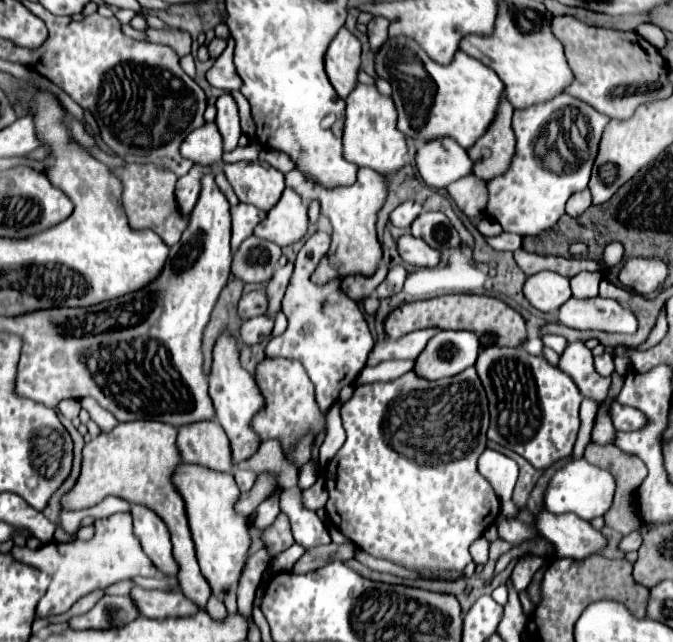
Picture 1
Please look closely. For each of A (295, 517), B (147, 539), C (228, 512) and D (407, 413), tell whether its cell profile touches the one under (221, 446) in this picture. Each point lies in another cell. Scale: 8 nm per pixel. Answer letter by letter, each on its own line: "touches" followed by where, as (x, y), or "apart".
A: apart
B: apart
C: touches (207, 468)
D: apart

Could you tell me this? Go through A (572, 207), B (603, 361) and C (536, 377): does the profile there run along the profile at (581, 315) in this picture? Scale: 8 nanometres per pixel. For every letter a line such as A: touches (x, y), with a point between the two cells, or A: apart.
A: apart
B: apart
C: apart

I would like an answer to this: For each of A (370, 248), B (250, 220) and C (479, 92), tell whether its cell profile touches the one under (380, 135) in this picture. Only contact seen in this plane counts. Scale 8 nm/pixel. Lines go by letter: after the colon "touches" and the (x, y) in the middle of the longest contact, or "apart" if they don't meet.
A: touches (375, 170)
B: apart
C: touches (396, 117)

